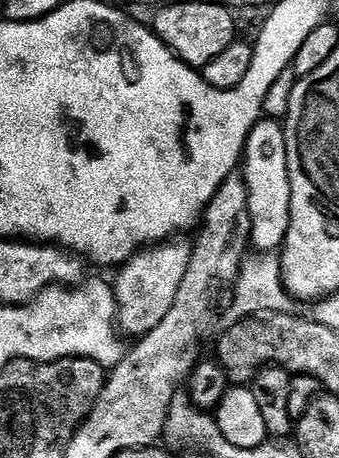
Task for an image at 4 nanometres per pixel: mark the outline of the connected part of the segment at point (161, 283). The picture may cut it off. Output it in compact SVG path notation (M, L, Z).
M174 239L169 243L159 243L153 247L147 247L135 253L125 265L117 270L118 278L113 278L112 281L114 298L118 304L117 326L127 338L129 338L128 336L130 339L143 337L165 319L168 311L172 311L172 303L176 303L176 291L180 291L180 283L188 271L188 259L192 248L189 240L182 240L186 239Z

